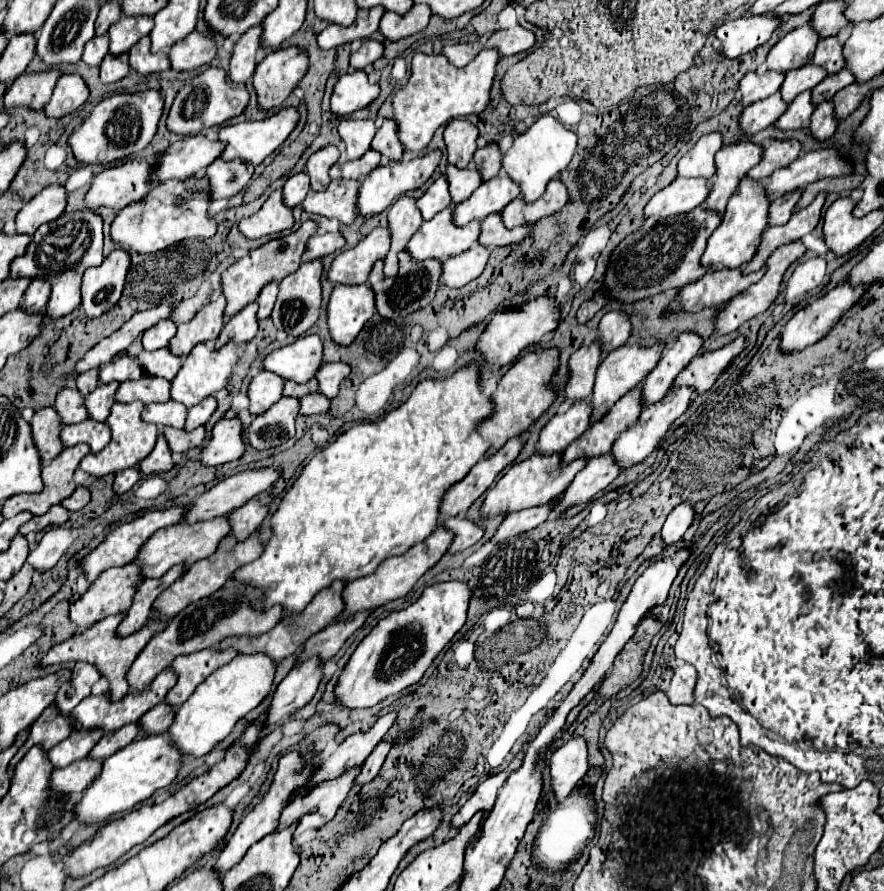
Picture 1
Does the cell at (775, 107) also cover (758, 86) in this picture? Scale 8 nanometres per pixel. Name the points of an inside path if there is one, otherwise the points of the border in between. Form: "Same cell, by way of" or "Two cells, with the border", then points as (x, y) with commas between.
Two cells, with the border (744, 107), (749, 106), (750, 104), (754, 104), (754, 102), (759, 102), (760, 100), (769, 98), (770, 96), (772, 96), (772, 94), (779, 92)

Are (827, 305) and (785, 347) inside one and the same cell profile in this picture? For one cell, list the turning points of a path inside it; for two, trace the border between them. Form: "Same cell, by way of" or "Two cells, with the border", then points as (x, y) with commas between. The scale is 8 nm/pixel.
Same cell, by way of (820, 307)

